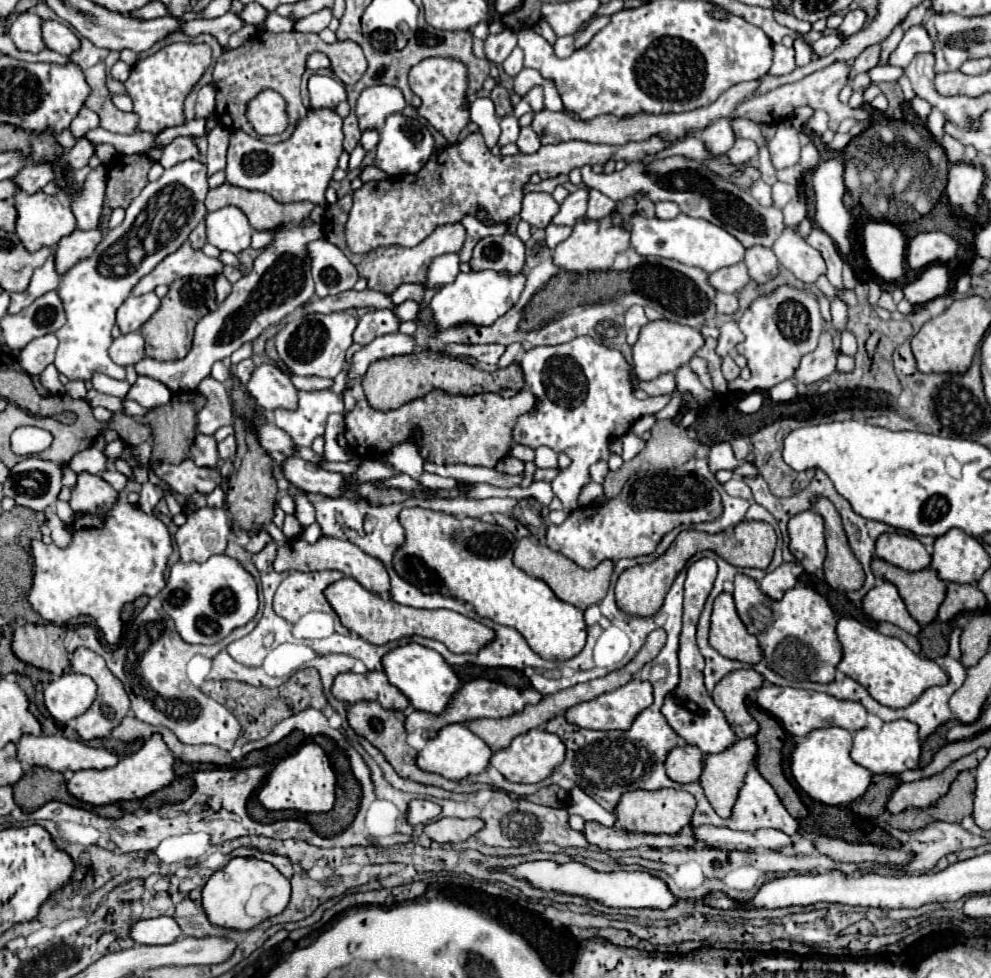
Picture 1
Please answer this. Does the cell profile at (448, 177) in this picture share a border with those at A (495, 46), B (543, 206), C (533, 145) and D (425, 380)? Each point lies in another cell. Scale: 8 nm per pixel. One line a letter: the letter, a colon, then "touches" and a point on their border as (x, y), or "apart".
A: apart
B: touches (521, 204)
C: touches (531, 153)
D: apart

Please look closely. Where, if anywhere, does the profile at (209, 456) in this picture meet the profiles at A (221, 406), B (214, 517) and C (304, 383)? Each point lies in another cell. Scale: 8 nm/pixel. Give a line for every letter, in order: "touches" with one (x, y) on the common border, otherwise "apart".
A: touches (205, 434)
B: apart
C: apart

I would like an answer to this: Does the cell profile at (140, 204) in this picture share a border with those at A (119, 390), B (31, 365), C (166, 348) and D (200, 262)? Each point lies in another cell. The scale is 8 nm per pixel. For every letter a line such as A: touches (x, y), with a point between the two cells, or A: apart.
A: touches (106, 375)
B: touches (56, 348)
C: apart
D: touches (155, 266)

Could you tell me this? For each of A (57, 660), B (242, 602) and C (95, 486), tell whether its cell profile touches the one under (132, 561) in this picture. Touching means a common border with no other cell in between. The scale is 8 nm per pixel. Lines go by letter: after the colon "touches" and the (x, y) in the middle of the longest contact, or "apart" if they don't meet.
A: touches (53, 622)
B: touches (162, 588)
C: touches (96, 514)

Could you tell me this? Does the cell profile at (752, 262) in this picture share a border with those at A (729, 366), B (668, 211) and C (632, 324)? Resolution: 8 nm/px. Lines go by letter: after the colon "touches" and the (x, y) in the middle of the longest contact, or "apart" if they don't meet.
A: apart
B: apart
C: apart

